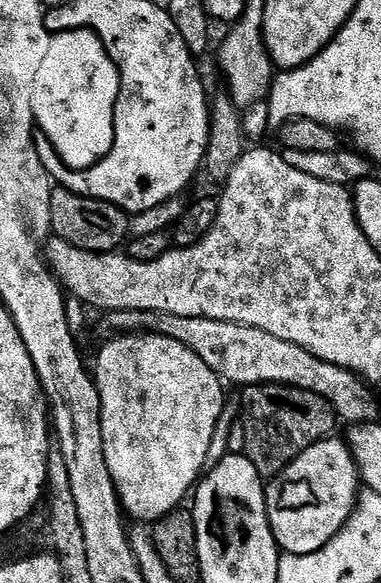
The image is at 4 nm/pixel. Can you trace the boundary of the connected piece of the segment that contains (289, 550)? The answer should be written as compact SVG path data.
M325 437L313 446L306 446L288 467L267 483L266 501L268 519L276 536L276 542L284 554L309 554L318 552L342 529L356 508L356 499L362 490L362 477L347 441Z

